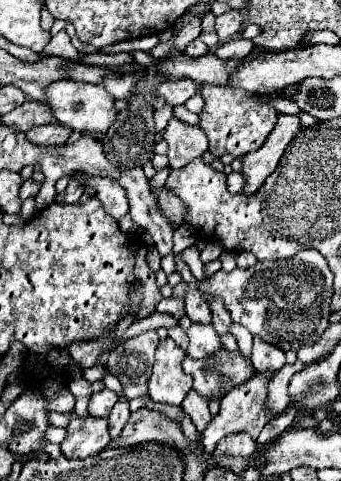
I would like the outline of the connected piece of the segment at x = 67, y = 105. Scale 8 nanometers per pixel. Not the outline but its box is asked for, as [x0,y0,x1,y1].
[47,81,117,133]

